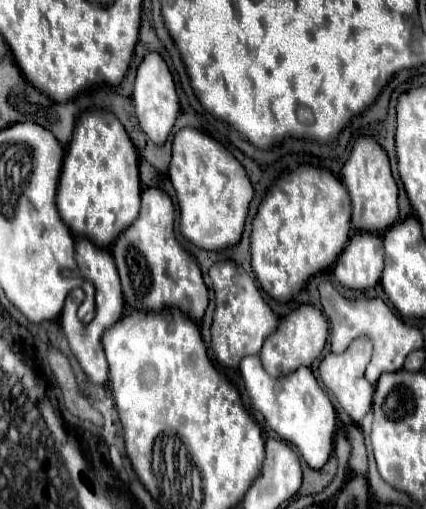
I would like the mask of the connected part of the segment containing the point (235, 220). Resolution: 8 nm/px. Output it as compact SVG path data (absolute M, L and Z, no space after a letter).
M190 127L178 131L168 177L176 189L180 209L178 227L190 243L206 251L220 251L240 241L254 189L244 167L226 147L202 131Z

